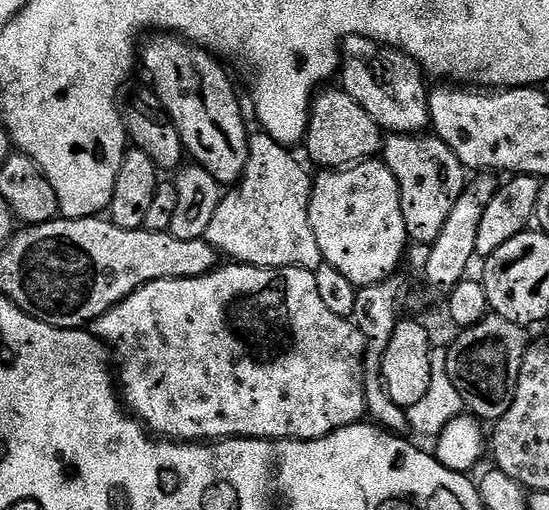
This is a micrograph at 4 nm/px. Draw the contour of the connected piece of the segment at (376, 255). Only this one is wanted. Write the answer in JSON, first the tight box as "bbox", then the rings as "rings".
{"bbox":[309,157,410,289],"rings":[[[373,157],[343,169],[324,169],[319,174],[312,179],[309,223],[323,262],[338,269],[358,289],[393,278],[404,259],[404,250],[410,247],[394,173]]]}

